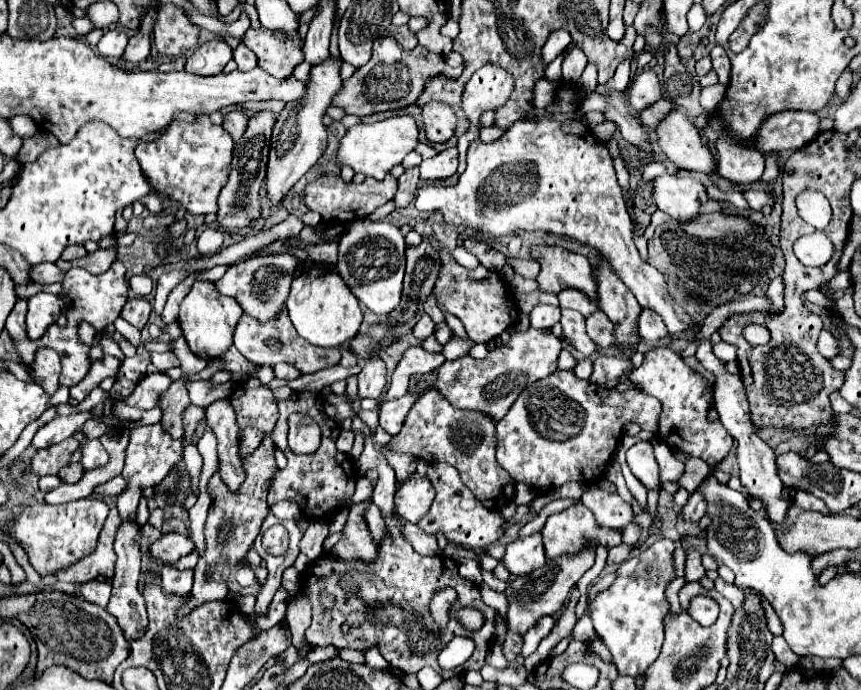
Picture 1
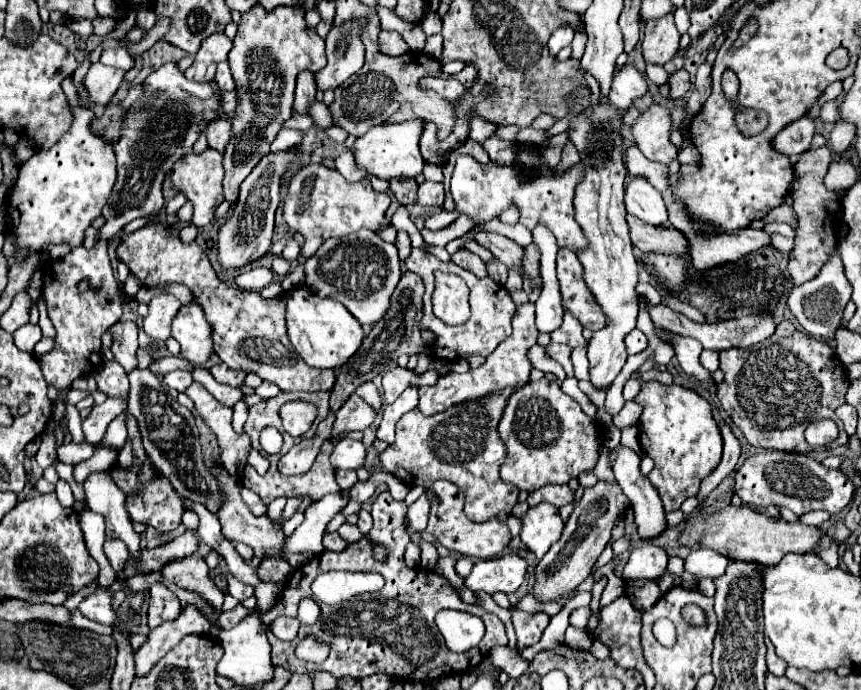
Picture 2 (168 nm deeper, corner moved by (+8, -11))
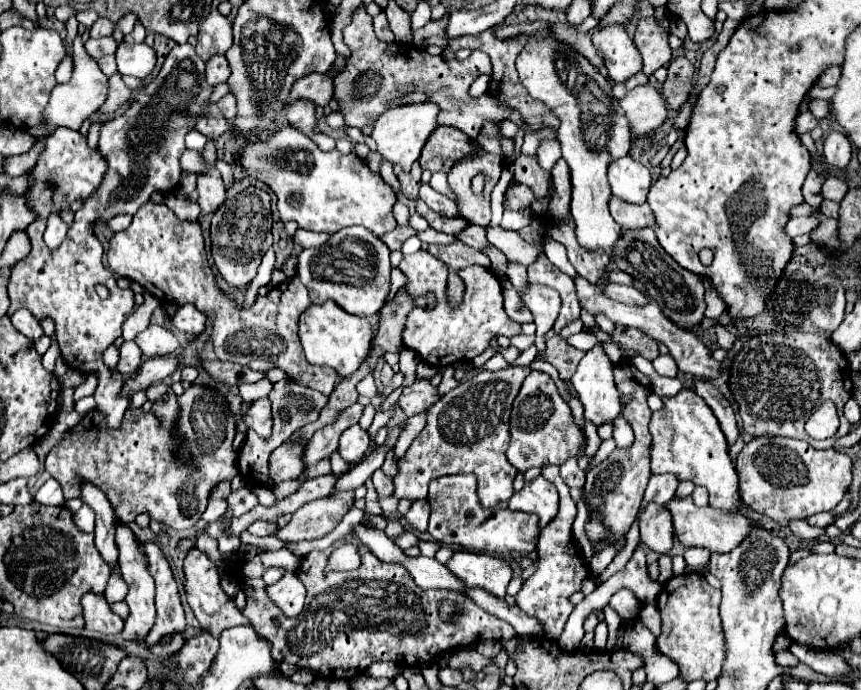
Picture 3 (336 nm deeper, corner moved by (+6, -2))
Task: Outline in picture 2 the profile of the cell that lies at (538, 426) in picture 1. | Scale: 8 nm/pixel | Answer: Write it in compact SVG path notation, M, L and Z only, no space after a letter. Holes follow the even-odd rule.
M548 378L524 384L510 396L498 432L508 450L500 476L504 482L528 492L544 484L566 484L580 472L592 470L598 462L598 448L604 444L602 428Z

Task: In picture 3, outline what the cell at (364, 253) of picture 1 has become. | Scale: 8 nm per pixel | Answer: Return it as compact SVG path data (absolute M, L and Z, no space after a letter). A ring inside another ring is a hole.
M344 227L332 235L336 235L336 247L310 247L298 255L296 275L310 291L312 303L332 299L352 315L376 315L390 293L390 249L378 235L364 227Z

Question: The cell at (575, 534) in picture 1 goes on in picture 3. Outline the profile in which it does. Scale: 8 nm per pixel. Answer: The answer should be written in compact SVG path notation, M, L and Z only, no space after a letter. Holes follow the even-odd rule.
M536 477L530 485L524 485L520 493L514 493L508 505L510 511L524 511L538 515L538 527L544 529L558 513L558 491L546 479Z

